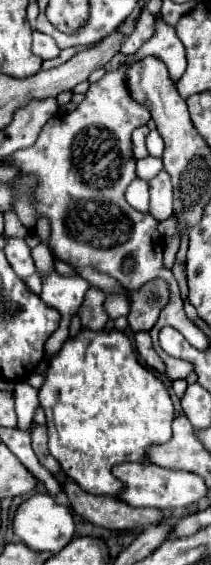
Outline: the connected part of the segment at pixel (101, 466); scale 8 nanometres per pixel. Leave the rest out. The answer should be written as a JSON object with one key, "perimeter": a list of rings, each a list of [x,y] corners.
{"perimeter":[[[114,329],[110,333],[80,331],[76,339],[68,339],[62,345],[48,365],[46,381],[40,387],[40,405],[46,413],[50,455],[60,463],[66,477],[92,495],[118,497],[124,491],[124,483],[112,475],[112,467],[126,461],[148,463],[148,449],[172,439],[174,407],[164,383],[138,363],[130,339]]]}

